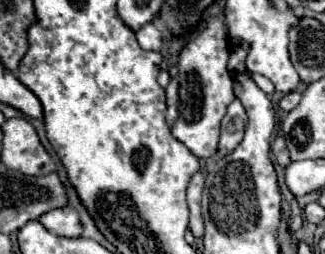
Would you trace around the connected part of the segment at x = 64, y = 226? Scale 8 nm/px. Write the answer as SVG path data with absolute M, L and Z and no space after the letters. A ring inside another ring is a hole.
M69 205L51 209L51 211L43 213L43 215L39 215L37 221L39 221L49 233L53 233L53 235L79 237L79 233L81 233L79 215L77 215L77 211L71 209Z

